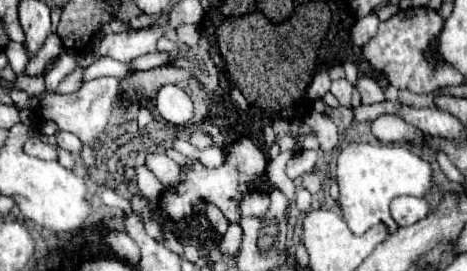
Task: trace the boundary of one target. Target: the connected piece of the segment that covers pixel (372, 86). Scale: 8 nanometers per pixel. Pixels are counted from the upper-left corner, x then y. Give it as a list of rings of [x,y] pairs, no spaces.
[[[362,76],[356,84],[360,88],[360,94],[362,94],[362,104],[376,104],[376,102],[382,102],[386,100],[384,98],[384,90],[382,86],[374,80],[374,78],[368,78],[368,76]]]

